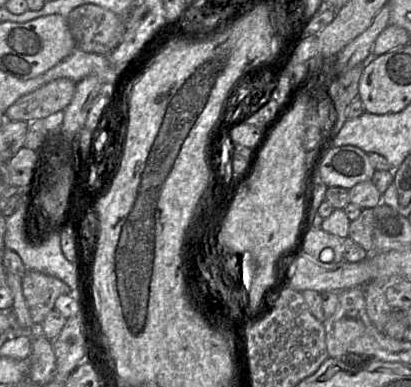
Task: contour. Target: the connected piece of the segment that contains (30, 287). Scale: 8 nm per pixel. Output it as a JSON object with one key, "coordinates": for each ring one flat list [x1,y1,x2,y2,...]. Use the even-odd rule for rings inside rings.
{"coordinates":[[27,270,21,284,23,296,36,327,54,308,54,303,60,295,71,293,70,287,62,280,33,270]]}

